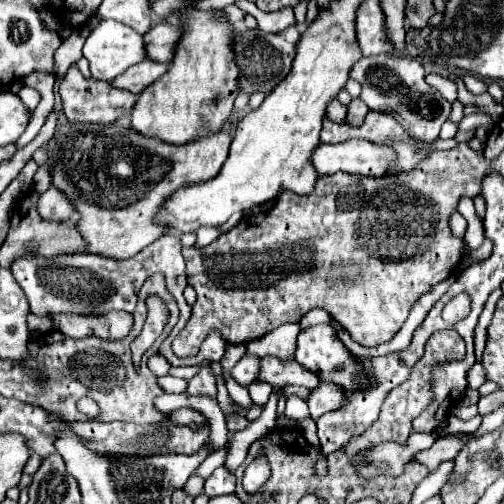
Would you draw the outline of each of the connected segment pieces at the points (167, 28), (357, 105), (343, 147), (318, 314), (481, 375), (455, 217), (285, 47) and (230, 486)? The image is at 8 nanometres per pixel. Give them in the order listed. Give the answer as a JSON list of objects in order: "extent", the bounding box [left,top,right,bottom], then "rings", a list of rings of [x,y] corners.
[{"extent":[144,21,184,63],"rings":[[[164,21],[164,23],[154,25],[144,35],[148,59],[170,63],[172,57],[174,57],[174,49],[176,49],[176,45],[178,45],[182,35],[184,35],[182,23],[168,23],[168,21]]]},{"extent":[346,99,368,127],"rings":[[[354,99],[350,105],[348,105],[348,115],[346,115],[346,123],[350,127],[360,127],[364,123],[364,117],[366,117],[368,109],[366,105],[362,105],[362,101]]]},{"extent":[312,141,396,177],"rings":[[[342,141],[336,145],[322,143],[312,161],[320,175],[346,171],[364,177],[384,177],[396,165],[396,153],[392,147],[372,141]]]},{"extent":[300,308,332,329],"rings":[[[314,308],[310,313],[308,313],[308,315],[302,317],[300,327],[302,327],[302,329],[308,329],[308,327],[314,327],[314,325],[320,325],[320,323],[332,323],[332,317],[328,311]]]},{"extent":[468,361,486,389],"rings":[[[476,361],[474,367],[468,371],[468,389],[478,389],[486,381],[486,369],[482,361]]]},{"extent":[450,210,467,239],"rings":[[[458,210],[454,211],[450,218],[450,228],[452,233],[463,239],[465,231],[467,229],[467,221],[464,217],[458,212]]]},{"extent":[232,25,300,95],"rings":[[[290,25],[282,33],[264,33],[260,29],[234,29],[232,33],[232,51],[234,61],[240,69],[238,77],[238,89],[252,95],[256,91],[270,93],[290,71],[292,59],[294,59],[294,45],[298,41],[300,33],[296,25]]]},{"extent":[204,467,236,497],"rings":[[[218,467],[204,485],[204,491],[208,497],[218,497],[218,495],[228,495],[234,493],[236,489],[236,477],[234,473],[226,471],[226,467]]]}]

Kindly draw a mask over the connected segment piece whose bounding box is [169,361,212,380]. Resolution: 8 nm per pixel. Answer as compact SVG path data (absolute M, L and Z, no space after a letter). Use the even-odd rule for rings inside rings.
M202 361L202 363L196 366L174 367L174 369L170 369L169 374L177 378L190 380L190 377L194 377L202 367L210 367L210 363L212 361Z

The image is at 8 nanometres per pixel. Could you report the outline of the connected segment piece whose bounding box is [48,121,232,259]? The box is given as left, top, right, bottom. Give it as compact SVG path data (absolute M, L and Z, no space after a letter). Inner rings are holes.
M128 121L122 129L60 123L48 163L54 171L54 187L62 189L82 213L78 231L88 243L88 253L126 259L170 233L168 225L156 221L160 207L174 191L214 179L228 157L230 141L232 137L220 131L190 145L172 147L138 137Z

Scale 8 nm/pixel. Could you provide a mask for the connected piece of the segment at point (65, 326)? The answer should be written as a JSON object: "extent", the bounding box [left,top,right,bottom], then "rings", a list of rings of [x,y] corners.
{"extent":[52,311,132,339],"rings":[[[108,311],[104,315],[74,315],[74,313],[56,313],[52,325],[70,337],[98,335],[102,339],[126,337],[132,329],[132,315],[126,311]]]}

